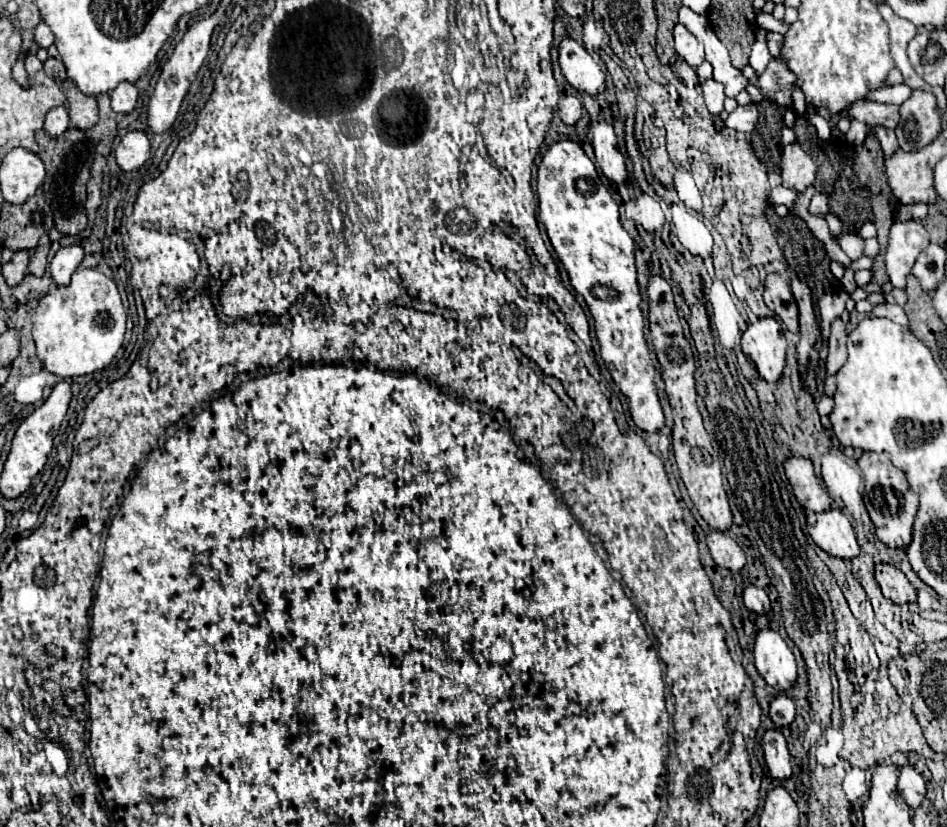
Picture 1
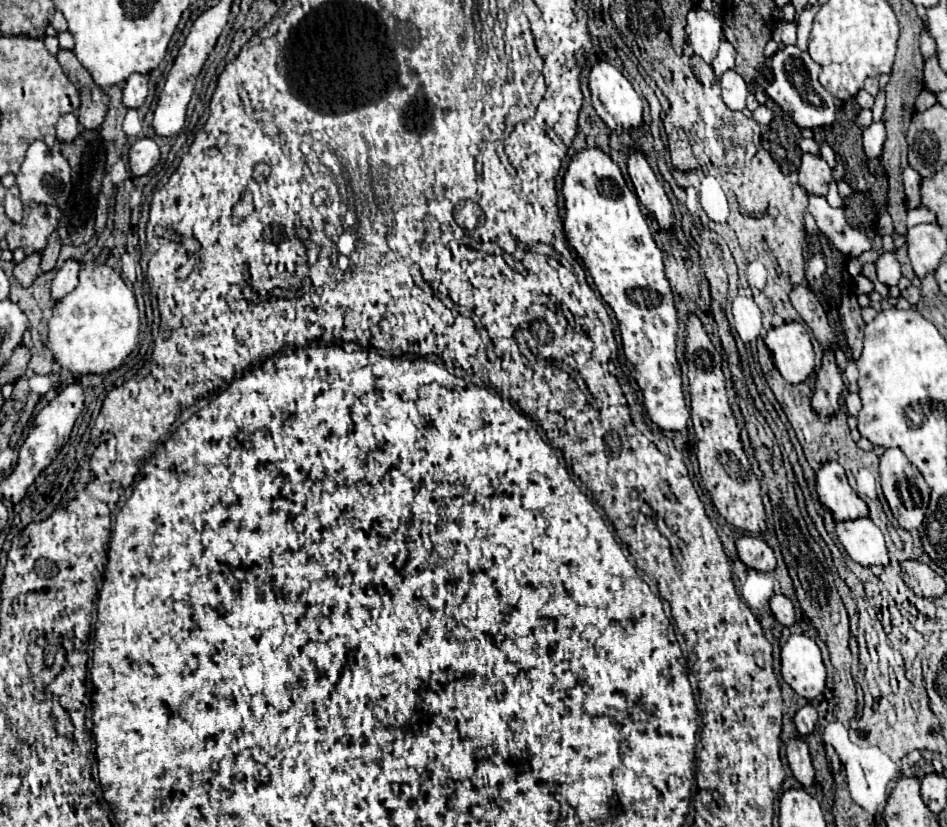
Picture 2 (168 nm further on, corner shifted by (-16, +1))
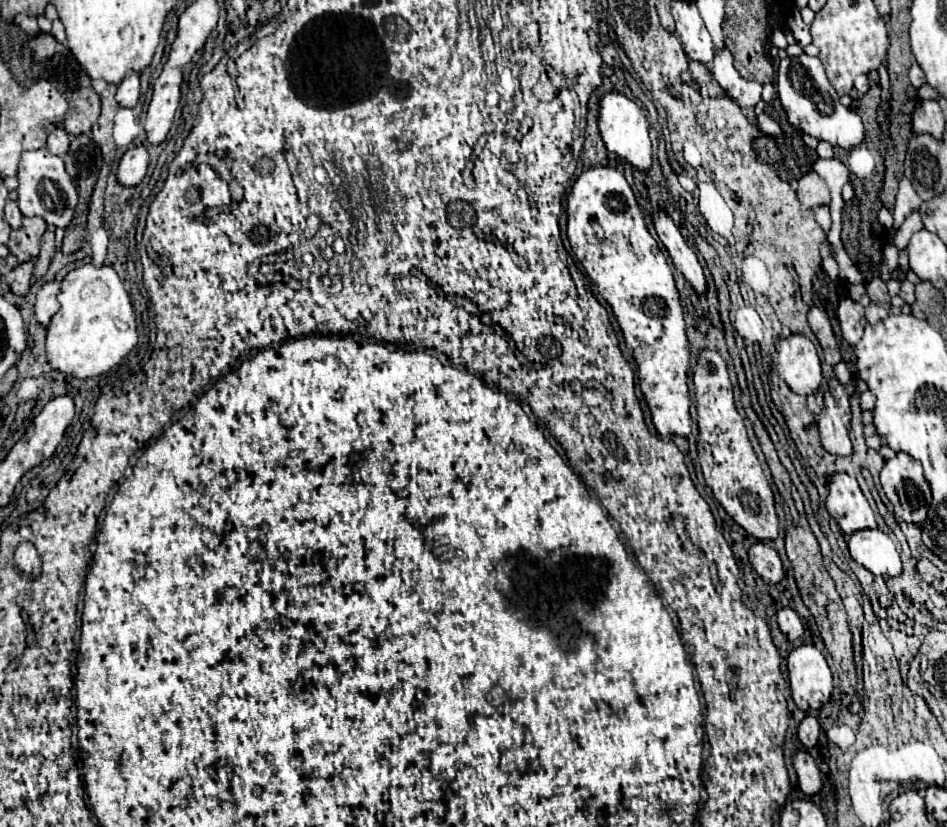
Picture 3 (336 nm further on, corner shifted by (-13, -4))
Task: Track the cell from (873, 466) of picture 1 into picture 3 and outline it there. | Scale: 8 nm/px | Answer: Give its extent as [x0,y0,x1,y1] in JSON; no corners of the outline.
[879,453,931,525]

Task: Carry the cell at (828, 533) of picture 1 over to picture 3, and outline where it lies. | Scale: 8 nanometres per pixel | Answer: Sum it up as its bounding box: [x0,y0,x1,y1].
[847,529,901,577]

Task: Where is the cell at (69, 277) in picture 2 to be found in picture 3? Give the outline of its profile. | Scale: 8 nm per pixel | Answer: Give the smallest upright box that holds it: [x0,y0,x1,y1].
[35,281,61,325]

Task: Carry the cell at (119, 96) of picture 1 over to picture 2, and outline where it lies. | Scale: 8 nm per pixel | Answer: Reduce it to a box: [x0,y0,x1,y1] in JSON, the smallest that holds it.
[124,74,148,108]

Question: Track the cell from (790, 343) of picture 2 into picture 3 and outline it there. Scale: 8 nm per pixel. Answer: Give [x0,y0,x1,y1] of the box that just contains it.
[777,333,821,395]

